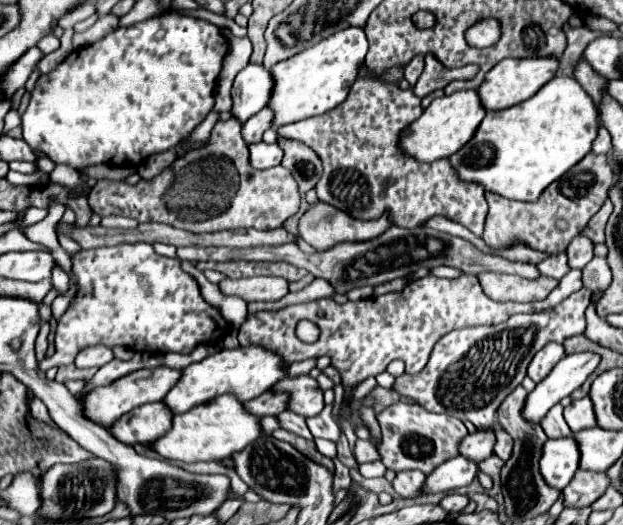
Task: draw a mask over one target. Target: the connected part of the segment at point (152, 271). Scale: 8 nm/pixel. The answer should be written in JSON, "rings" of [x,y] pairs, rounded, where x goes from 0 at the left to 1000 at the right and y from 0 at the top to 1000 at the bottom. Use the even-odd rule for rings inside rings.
{"rings":[[[244,465],[128,476],[116,488],[116,522],[125,533],[125,556],[93,610],[87,678],[61,690],[71,710],[96,693],[119,693],[119,678],[144,655],[305,674],[321,655],[353,648],[366,625],[353,590],[324,568],[315,530],[295,518],[283,491],[250,484]]]}

